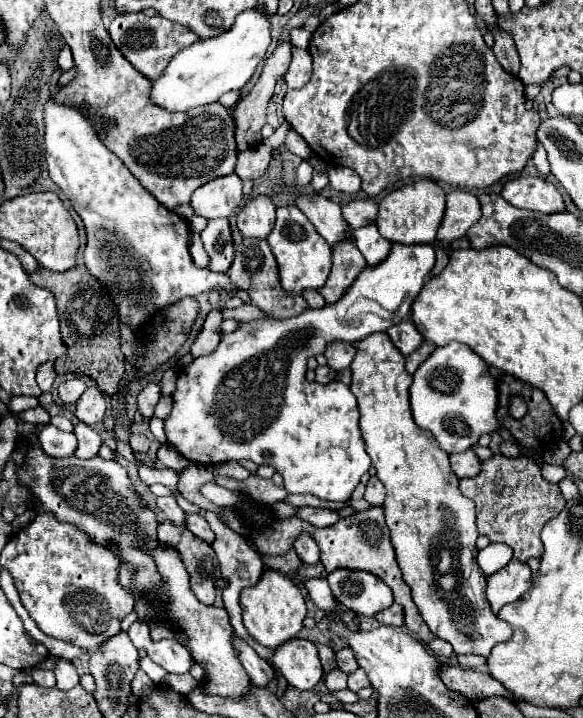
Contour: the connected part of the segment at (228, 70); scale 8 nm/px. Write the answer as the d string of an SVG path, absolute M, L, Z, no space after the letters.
M255 7L237 15L233 27L219 37L199 39L187 49L179 51L163 75L151 85L151 101L167 111L189 111L199 105L215 103L227 91L239 91L255 73L257 65L265 59L271 43L269 15Z

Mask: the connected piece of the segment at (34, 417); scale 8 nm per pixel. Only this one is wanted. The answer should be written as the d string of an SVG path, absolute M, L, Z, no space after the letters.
M35 407L35 409L25 409L19 413L19 419L25 421L25 423L31 423L31 425L37 425L37 423L49 423L49 413L43 409L43 407Z

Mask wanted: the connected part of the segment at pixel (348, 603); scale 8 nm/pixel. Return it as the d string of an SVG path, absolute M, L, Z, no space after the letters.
M335 569L327 575L327 581L335 599L357 615L373 617L393 603L393 591L371 573Z

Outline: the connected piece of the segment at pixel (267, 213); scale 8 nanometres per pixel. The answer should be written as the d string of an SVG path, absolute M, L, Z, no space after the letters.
M259 195L249 201L237 215L237 229L241 237L253 239L267 239L275 223L275 207L271 205L269 197Z

